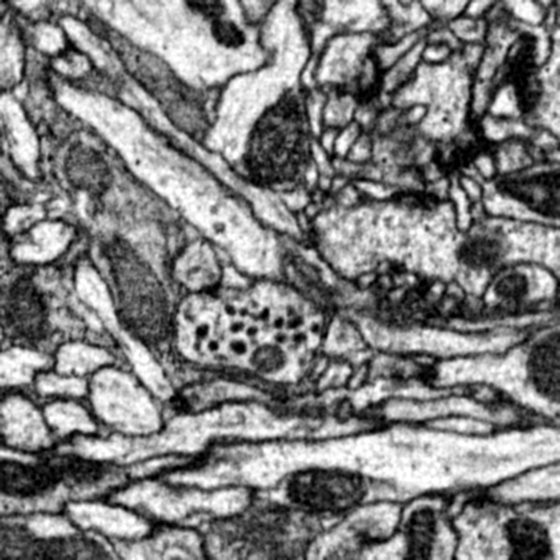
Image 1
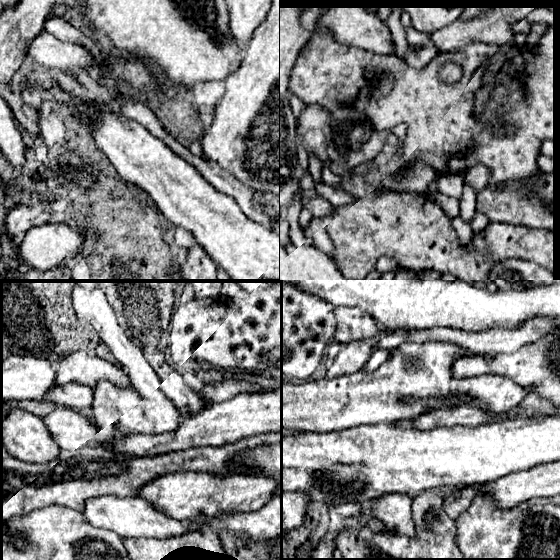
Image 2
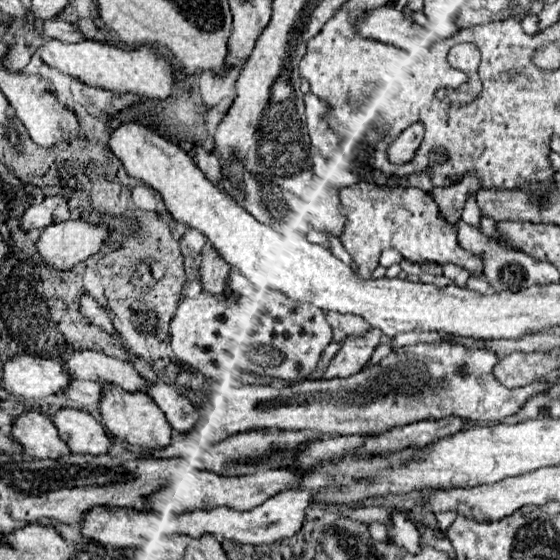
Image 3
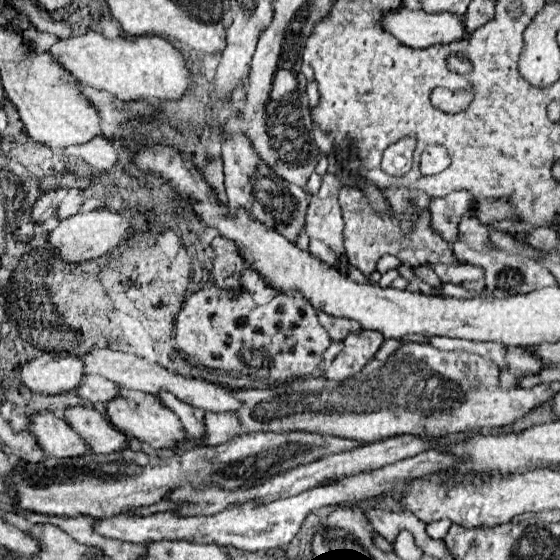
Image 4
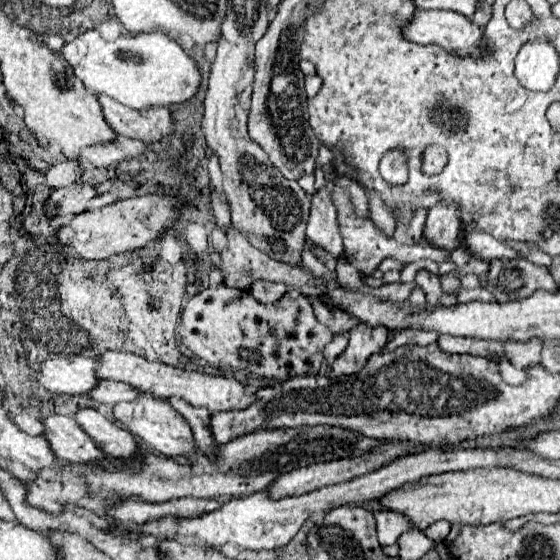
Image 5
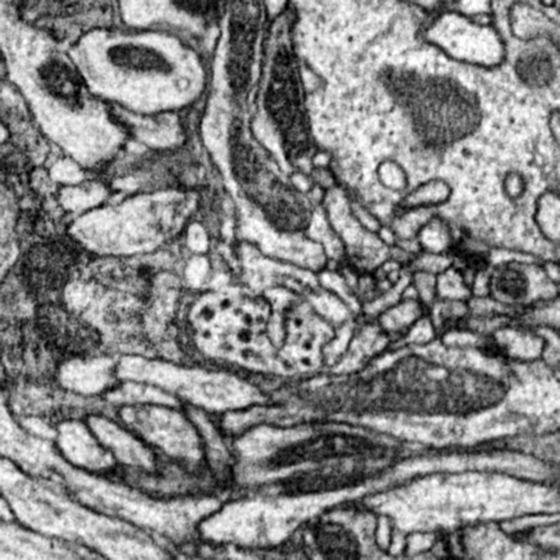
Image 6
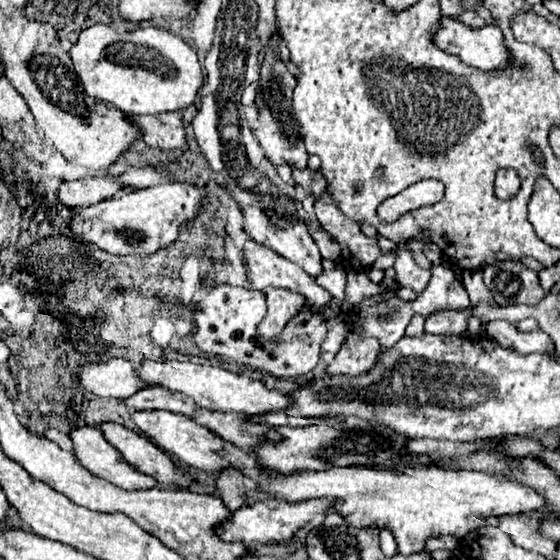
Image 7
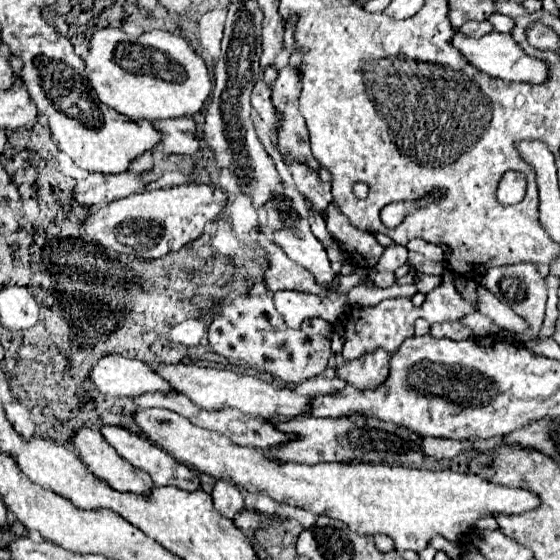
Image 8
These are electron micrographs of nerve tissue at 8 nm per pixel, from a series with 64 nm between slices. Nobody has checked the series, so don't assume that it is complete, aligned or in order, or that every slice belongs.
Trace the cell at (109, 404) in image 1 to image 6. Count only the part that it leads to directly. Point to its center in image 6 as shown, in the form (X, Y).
(168, 430)

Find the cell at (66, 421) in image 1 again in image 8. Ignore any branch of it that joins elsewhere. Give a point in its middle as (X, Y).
(165, 471)

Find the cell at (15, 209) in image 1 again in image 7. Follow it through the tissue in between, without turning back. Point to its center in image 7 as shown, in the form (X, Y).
(90, 191)

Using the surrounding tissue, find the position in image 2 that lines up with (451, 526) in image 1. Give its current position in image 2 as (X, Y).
(460, 517)

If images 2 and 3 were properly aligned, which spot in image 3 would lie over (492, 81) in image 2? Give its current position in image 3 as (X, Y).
(496, 75)

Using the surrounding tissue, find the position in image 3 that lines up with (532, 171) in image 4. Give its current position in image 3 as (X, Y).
(535, 166)

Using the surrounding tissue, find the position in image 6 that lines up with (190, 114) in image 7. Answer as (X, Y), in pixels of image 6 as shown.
(197, 116)

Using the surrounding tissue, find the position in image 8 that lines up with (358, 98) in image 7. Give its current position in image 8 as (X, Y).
(365, 100)

